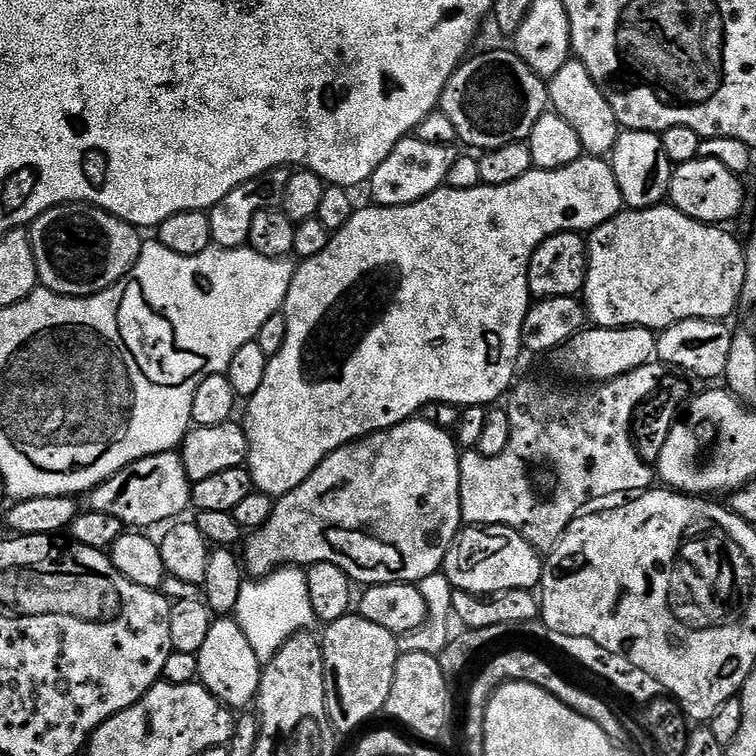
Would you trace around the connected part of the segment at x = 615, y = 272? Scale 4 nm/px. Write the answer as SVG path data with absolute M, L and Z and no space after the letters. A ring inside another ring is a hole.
M657 206L654 208L638 208L635 210L621 211L620 215L614 217L610 222L593 228L588 241L588 273L582 293L582 303L590 317L591 323L597 328L650 328L663 330L675 324L678 320L723 320L729 319L732 311L737 311L742 294L742 286L746 278L746 262L744 261L744 248L731 236L724 232L723 227L703 224L678 209L671 206Z

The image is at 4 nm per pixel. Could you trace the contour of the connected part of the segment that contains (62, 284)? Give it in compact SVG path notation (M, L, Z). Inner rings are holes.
M59 204L30 225L39 283L59 296L93 296L113 288L138 262L141 233L132 224L91 204Z

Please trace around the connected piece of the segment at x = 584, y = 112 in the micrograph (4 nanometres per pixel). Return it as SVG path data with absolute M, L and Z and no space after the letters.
M569 58L566 66L562 66L558 74L550 77L547 86L551 111L566 118L566 122L570 122L574 130L578 130L578 138L585 153L597 158L604 158L612 153L622 129L614 110L610 110L610 102L606 102L606 94L602 94L594 78L590 78L590 70L586 70L580 60Z

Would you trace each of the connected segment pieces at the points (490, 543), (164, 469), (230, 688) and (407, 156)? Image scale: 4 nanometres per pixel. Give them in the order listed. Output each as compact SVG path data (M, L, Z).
M464 526L444 559L443 574L453 589L461 592L535 589L544 572L544 560L522 534L499 526Z
M179 451L159 452L118 470L118 474L109 480L103 480L97 488L87 493L87 507L93 512L114 514L114 518L121 520L129 529L152 530L148 528L155 524L167 525L183 517L180 515L184 511L189 511L192 486Z
M234 618L228 620L213 619L210 635L202 645L196 661L200 671L198 680L210 694L214 694L227 708L239 710L253 703L260 689L262 662L254 654L250 642L246 642L246 634L242 634L242 626Z
M405 138L390 150L386 162L374 170L370 181L372 196L381 208L397 208L418 202L430 194L434 194L439 188L445 187L450 166L454 166L458 152L455 147L430 146L415 138Z

